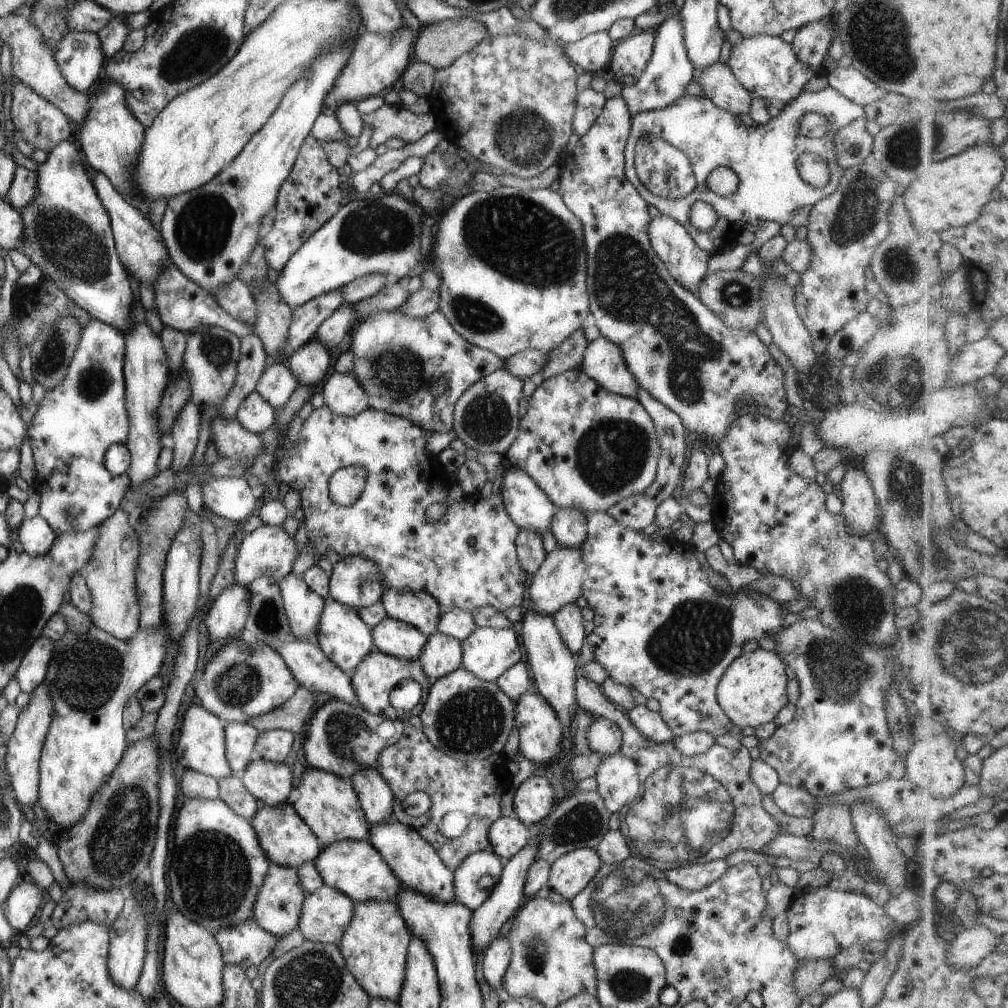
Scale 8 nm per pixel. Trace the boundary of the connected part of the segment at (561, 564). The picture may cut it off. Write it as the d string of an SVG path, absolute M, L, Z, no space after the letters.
M557 546L554 551L547 553L539 569L530 576L524 609L532 609L539 613L548 613L554 616L555 612L560 610L562 606L576 602L583 591L583 582L587 577L582 555L580 547Z

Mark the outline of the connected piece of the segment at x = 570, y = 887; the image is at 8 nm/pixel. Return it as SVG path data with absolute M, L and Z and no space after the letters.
M594 848L571 850L551 863L547 886L570 901L594 878L602 865Z

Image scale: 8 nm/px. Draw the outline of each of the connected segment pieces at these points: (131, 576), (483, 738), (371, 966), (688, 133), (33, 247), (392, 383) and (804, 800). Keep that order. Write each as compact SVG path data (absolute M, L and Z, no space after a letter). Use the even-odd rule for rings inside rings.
M119 508L101 523L94 552L84 570L93 600L89 612L93 625L121 641L131 639L140 628L141 606L135 581L139 559L139 542L136 536L136 525L130 522L129 514Z
M463 666L433 681L420 712L424 734L444 754L470 763L500 754L515 726L515 702L496 681L485 681L474 676Z
M362 901L355 903L350 924L338 946L350 974L372 997L398 1002L404 982L407 948L412 934L394 901Z
M830 86L821 91L802 91L781 110L777 118L770 119L763 125L755 124L752 128L745 127L740 115L724 110L709 98L682 95L664 108L642 111L631 117L631 131L625 146L625 175L648 204L653 204L662 215L672 217L682 224L693 241L711 255L721 252L726 246L734 247L739 242L739 233L746 224L756 227L760 222L774 220L781 225L790 224L796 230L799 226L806 225L812 207L838 188L846 170L837 163L833 141L835 134L854 119L864 116L862 105L848 100ZM809 112L821 114L828 119L830 128L824 136L813 139L800 134L800 119ZM644 135L654 135L665 140L690 159L696 179L693 191L681 199L670 201L648 190L635 169L635 148ZM805 152L818 155L827 162L831 177L826 186L818 188L802 180L795 162L800 154ZM718 166L726 166L737 174L740 188L733 194L721 196L708 189L706 178ZM696 201L710 204L718 215L716 224L709 231L698 230L690 220L690 209Z
M62 141L49 152L46 161L38 165L36 174L36 196L28 206L19 210L25 226L23 236L26 241L18 246L18 250L28 255L43 272L43 277L54 281L92 319L114 325L124 334L130 328L131 306L136 303L136 286L117 253L108 211L96 194L92 175L84 169L80 152L74 143Z
M397 310L378 311L359 320L351 332L351 337L351 348L355 354L352 372L366 391L370 408L406 417L412 424L423 428L428 435L452 431L455 404L463 392L477 380L497 371L505 364L503 358L462 338L440 310L434 311L425 319L415 319ZM434 377L444 377L447 380L447 389L440 396L434 396L429 391L430 381Z
M780 783L772 793L776 806L787 815L797 817L812 817L818 812L817 800L813 794L801 788Z

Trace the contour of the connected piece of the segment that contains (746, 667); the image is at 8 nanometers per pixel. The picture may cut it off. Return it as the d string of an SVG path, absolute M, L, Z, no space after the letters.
M758 647L735 658L718 681L716 698L724 714L739 730L746 726L757 728L773 721L780 709L788 703L786 661L776 651Z

